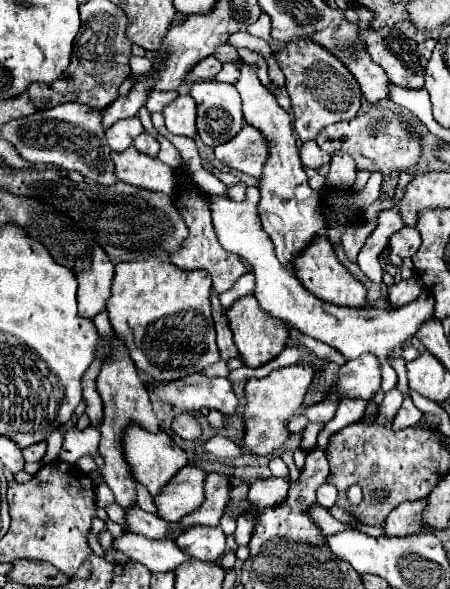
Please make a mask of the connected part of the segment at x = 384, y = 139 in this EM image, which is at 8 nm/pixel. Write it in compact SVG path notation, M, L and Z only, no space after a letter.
M372 105L370 111L350 121L340 121L326 127L318 135L316 143L330 155L340 151L348 153L356 161L358 171L380 171L386 179L396 179L402 171L414 171L422 153L422 135L414 131L412 121L408 121L402 111L380 105Z

